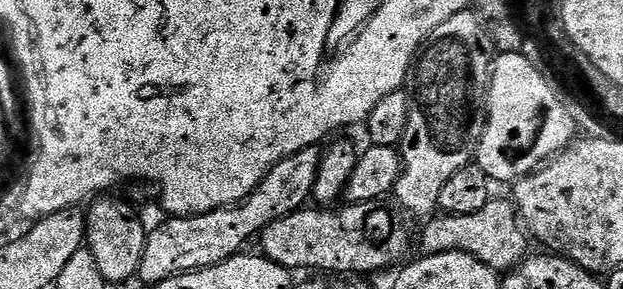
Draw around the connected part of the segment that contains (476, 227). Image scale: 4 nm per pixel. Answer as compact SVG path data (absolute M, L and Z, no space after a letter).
M491 200L480 208L480 212L472 212L468 216L447 214L434 216L425 223L422 230L422 246L427 255L443 254L444 252L464 252L476 256L488 268L499 272L509 272L523 262L527 257L526 238L527 231L518 217L513 201L498 202Z

